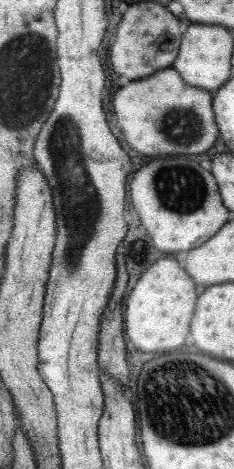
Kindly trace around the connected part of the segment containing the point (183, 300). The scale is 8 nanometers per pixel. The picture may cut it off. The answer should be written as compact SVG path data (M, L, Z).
M173 259L155 261L139 277L137 285L131 289L125 301L123 313L125 335L139 351L145 353L181 347L189 333L189 321L195 309L195 299L197 299L195 283Z

